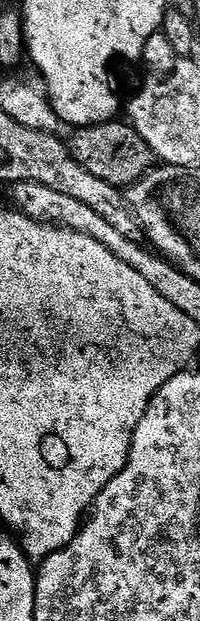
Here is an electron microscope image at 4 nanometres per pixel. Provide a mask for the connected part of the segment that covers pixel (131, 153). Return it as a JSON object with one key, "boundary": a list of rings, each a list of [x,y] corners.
{"boundary":[[[119,122],[80,127],[72,134],[75,136],[69,139],[69,146],[76,161],[85,165],[85,169],[89,169],[93,177],[101,177],[101,181],[109,181],[109,185],[126,189],[132,187],[141,177],[145,177],[156,166],[157,160],[149,145],[145,145],[141,133],[137,133],[130,122]]]}

